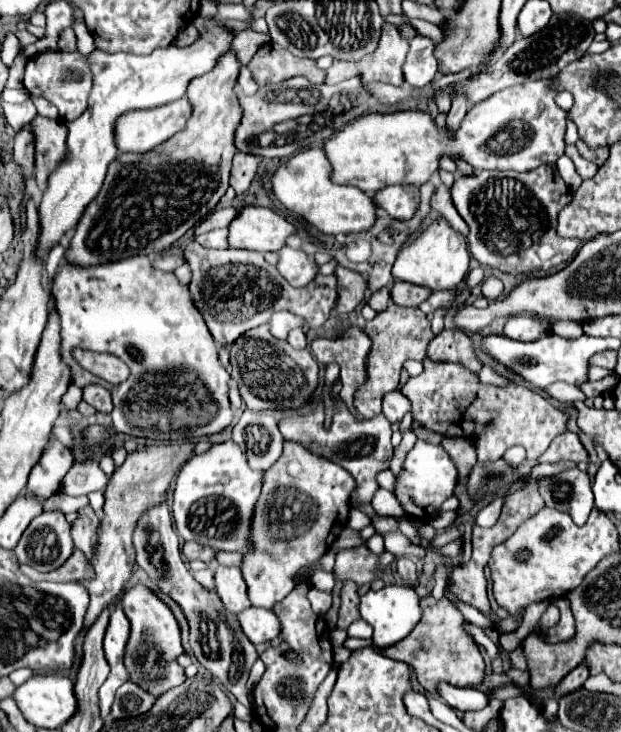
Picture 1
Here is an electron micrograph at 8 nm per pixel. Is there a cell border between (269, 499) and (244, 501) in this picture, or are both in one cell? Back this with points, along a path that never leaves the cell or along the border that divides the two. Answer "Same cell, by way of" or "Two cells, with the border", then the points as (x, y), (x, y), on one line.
Two cells, with the border (243, 553), (249, 550), (249, 531), (251, 524), (251, 515), (253, 514), (255, 503), (258, 501), (259, 495), (261, 494), (263, 471)

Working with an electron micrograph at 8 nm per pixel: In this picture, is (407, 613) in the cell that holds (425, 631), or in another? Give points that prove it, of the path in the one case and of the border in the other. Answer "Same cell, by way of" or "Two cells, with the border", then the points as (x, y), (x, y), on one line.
Two cells, with the border (387, 649), (390, 646), (398, 645), (398, 642), (404, 640), (418, 625), (418, 622), (421, 620), (421, 608), (419, 605), (421, 595)

